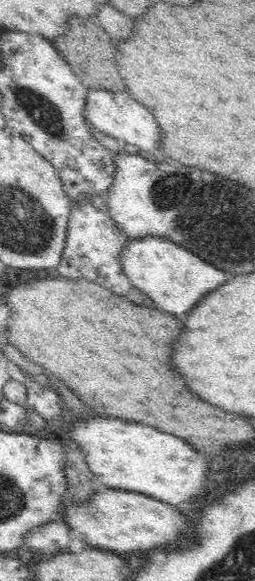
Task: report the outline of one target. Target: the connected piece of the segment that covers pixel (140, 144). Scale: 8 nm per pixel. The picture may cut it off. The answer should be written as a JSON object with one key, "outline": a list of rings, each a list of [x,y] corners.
{"outline":[[[89,88],[84,114],[92,127],[115,138],[127,149],[147,152],[159,149],[157,147],[159,145],[159,127],[155,123],[155,117],[127,91],[111,92]]]}

